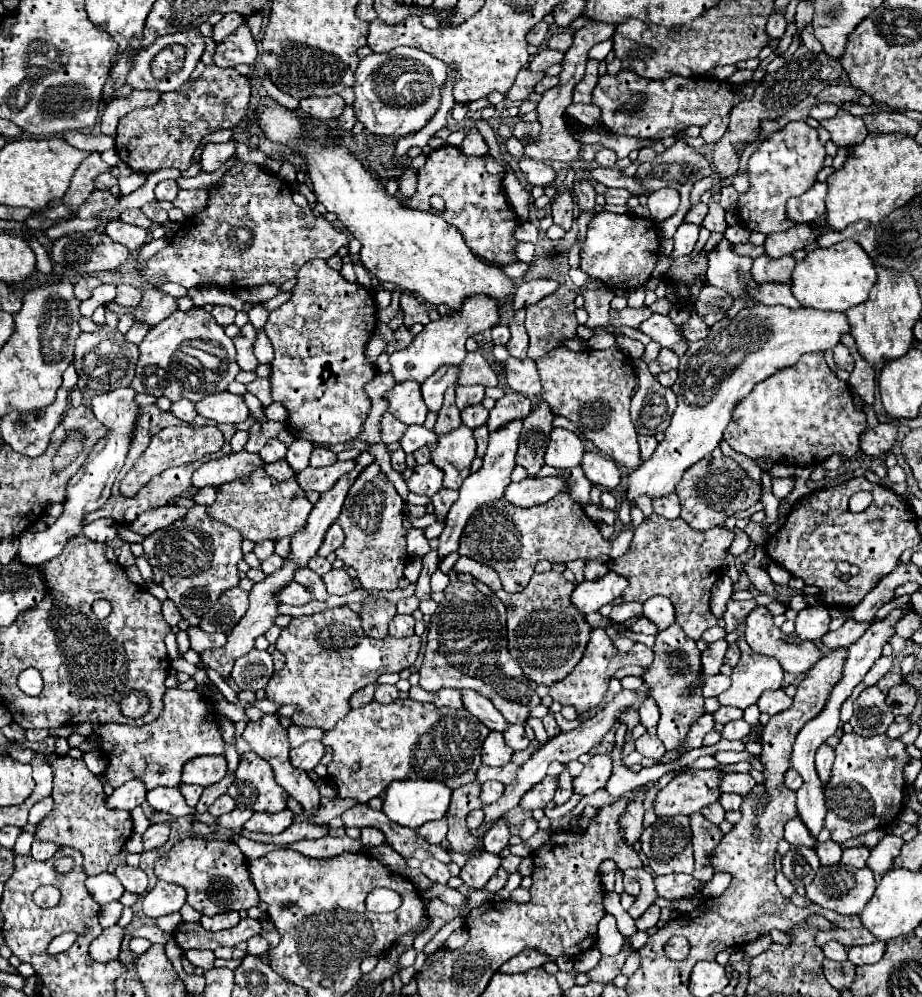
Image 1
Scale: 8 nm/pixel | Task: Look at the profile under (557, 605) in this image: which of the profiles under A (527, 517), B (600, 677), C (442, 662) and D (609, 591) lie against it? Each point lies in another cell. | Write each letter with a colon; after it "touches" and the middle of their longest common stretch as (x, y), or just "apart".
A: touches (498, 574)
B: touches (573, 667)
C: touches (507, 642)
D: touches (573, 603)

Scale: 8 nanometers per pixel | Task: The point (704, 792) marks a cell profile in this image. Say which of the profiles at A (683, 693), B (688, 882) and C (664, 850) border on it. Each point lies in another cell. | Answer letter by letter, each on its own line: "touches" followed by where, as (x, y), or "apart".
A: apart
B: apart
C: touches (675, 815)

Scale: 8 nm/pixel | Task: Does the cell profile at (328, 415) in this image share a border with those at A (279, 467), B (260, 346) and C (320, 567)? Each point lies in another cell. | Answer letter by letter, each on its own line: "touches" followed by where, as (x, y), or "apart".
A: apart
B: touches (271, 345)
C: apart

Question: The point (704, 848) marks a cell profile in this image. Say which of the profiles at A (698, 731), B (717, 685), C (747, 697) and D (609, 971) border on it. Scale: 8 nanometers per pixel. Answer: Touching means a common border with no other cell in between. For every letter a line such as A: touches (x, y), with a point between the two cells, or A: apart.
A: apart
B: apart
C: apart
D: apart

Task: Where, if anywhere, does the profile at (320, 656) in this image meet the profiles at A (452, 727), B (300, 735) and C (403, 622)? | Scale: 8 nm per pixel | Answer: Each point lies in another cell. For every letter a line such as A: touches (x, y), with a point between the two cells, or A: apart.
A: touches (339, 721)
B: touches (309, 726)
C: touches (400, 637)

